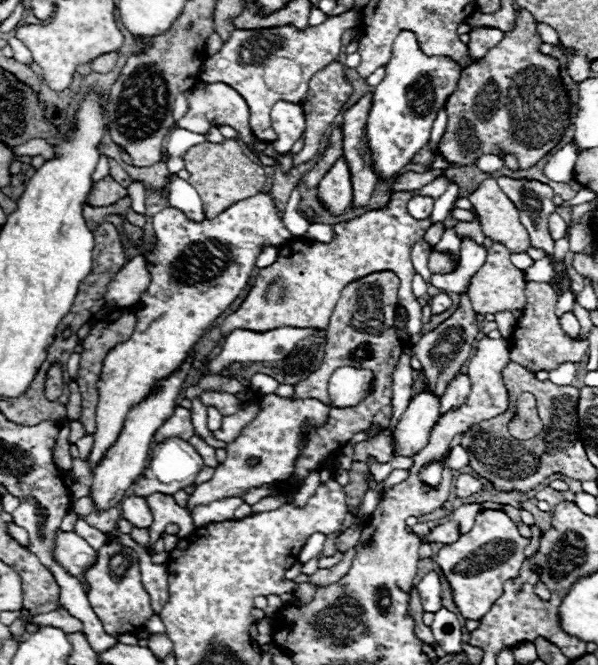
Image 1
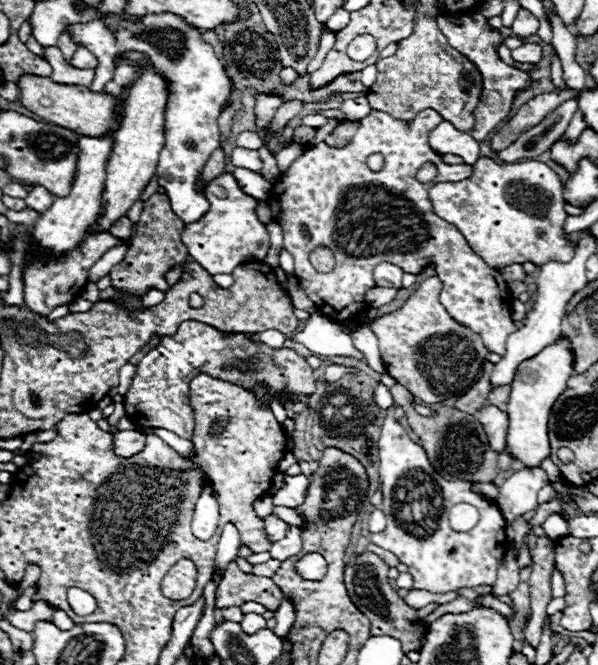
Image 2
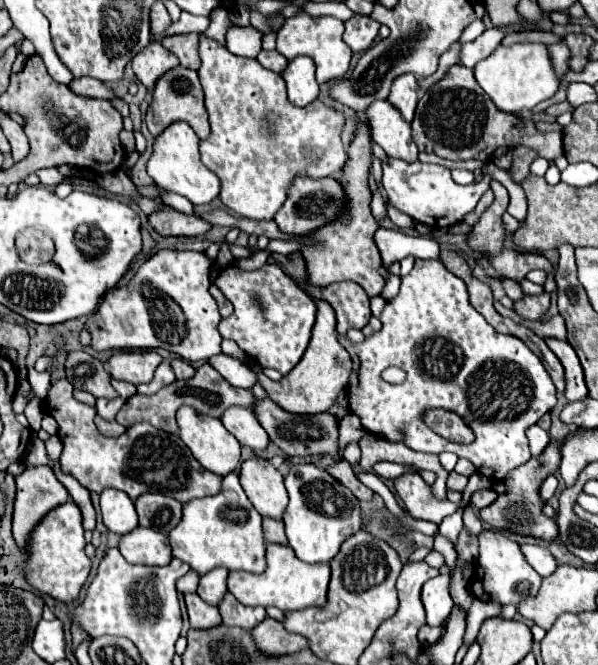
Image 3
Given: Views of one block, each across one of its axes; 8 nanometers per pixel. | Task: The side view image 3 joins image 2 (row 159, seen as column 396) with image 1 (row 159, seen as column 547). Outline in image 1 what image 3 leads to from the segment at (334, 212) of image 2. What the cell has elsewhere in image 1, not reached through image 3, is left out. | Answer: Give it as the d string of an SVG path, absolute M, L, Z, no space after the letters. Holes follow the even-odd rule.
M412 32L398 34L392 58L386 64L386 76L372 92L372 108L364 130L376 178L386 182L392 180L412 162L414 154L428 144L432 124L448 96L456 90L462 70L464 68L448 56L422 54Z

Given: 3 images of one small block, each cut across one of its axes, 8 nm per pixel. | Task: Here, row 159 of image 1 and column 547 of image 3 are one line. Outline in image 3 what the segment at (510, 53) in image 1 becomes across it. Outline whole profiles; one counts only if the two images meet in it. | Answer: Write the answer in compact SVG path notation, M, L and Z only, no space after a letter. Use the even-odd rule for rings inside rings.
M552 438L550 444L546 446L546 450L540 456L532 456L526 464L522 464L520 468L514 468L504 478L506 492L498 494L498 498L490 506L486 506L478 512L480 520L488 522L492 528L508 530L508 532L514 532L514 534L520 534L520 536L532 536L532 538L550 540L550 542L558 540L558 524L542 512L544 500L540 496L540 486L550 474L554 474L560 468L560 462L562 462L560 448L562 448L562 444L564 444L564 438Z

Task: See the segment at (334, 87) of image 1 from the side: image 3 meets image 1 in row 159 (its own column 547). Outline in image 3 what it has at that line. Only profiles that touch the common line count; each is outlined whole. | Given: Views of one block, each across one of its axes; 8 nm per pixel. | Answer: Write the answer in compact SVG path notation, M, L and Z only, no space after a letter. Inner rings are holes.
M540 294L540 296L526 296L524 300L514 302L516 314L520 314L526 320L540 320L550 308L550 294Z

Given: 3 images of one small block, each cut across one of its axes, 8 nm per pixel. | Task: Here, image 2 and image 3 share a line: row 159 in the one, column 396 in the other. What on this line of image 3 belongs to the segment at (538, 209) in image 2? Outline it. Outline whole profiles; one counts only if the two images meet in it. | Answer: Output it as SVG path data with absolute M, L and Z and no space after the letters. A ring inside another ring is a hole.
M404 474L402 478L396 478L394 492L400 496L410 516L432 520L436 524L440 524L442 518L450 516L452 512L460 508L458 504L452 504L450 500L432 498L430 486L418 474Z

